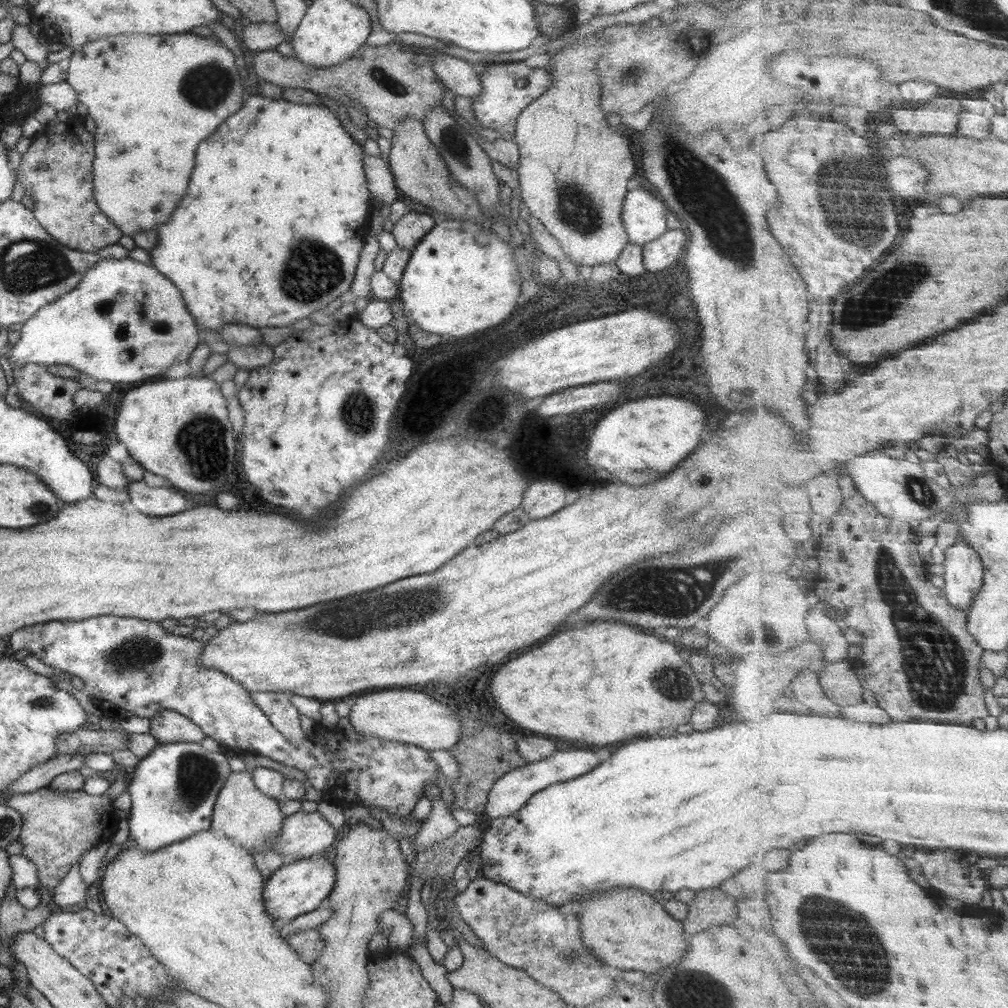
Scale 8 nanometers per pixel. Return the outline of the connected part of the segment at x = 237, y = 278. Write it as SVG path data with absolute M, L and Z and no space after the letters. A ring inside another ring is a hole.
M262 95L246 96L242 107L233 116L221 122L217 130L197 146L195 166L189 178L189 186L177 208L170 217L155 227L157 246L148 251L151 267L160 272L181 293L187 313L193 317L199 332L211 330L219 332L224 324L245 324L258 329L268 326L279 328L289 326L296 320L307 318L311 313L328 307L332 300L349 296L359 253L367 236L366 225L369 220L370 193L367 178L362 167L363 150L357 146L333 111L323 104L293 104L284 99L273 100Z

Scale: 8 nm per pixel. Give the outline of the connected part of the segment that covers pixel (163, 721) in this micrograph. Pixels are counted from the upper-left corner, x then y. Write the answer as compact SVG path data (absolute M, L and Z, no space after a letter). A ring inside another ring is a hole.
M171 710L159 711L149 719L149 735L162 743L194 742L199 743L205 735L178 712Z

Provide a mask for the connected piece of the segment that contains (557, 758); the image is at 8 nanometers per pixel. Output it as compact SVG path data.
M569 749L569 750L565 750L565 751L555 751L553 752L553 754L551 756L548 756L547 758L538 760L537 762L532 762L532 763L525 763L523 766L520 766L519 768L514 768L511 769L509 772L506 772L505 774L503 774L503 776L500 776L494 783L493 786L491 787L491 791L489 792L488 796L487 796L487 802L485 804L485 808L482 811L483 814L483 820L478 822L477 828L480 830L480 837L482 836L482 834L484 833L484 829L485 829L485 824L488 824L488 820L491 819L496 819L508 814L513 814L513 812L517 811L517 810L521 810L521 808L523 808L523 806L525 806L525 804L528 802L528 799L535 793L535 792L539 792L542 788L547 788L547 786L549 786L550 784L557 784L558 782L565 782L566 780L571 780L573 778L577 778L578 776L581 776L581 774L585 774L585 772L589 772L589 770L593 770L593 768L595 768L597 766L597 764L599 764L599 761L597 761L597 757L595 757L595 755L592 752L587 752L587 750L573 750L573 749Z

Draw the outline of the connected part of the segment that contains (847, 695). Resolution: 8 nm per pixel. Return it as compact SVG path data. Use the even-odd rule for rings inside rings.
M849 660L837 661L821 666L819 684L826 696L842 707L861 704L863 691L857 672L853 670Z

